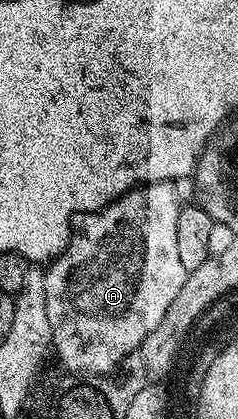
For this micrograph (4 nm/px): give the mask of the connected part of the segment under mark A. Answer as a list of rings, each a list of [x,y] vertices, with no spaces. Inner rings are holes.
[[[152,181],[150,185],[139,185],[135,189],[129,189],[121,197],[115,198],[109,205],[95,210],[93,213],[80,214],[72,222],[69,230],[69,241],[65,244],[65,249],[60,255],[48,262],[45,274],[45,294],[47,295],[47,323],[51,327],[52,352],[57,352],[57,357],[61,360],[61,365],[65,369],[70,369],[73,375],[109,375],[113,368],[120,366],[130,353],[137,350],[139,343],[155,331],[167,313],[167,307],[171,307],[171,299],[179,295],[179,287],[183,287],[187,271],[183,267],[183,262],[179,260],[179,251],[175,248],[175,219],[179,217],[183,201],[177,198],[178,186],[172,181]]]

